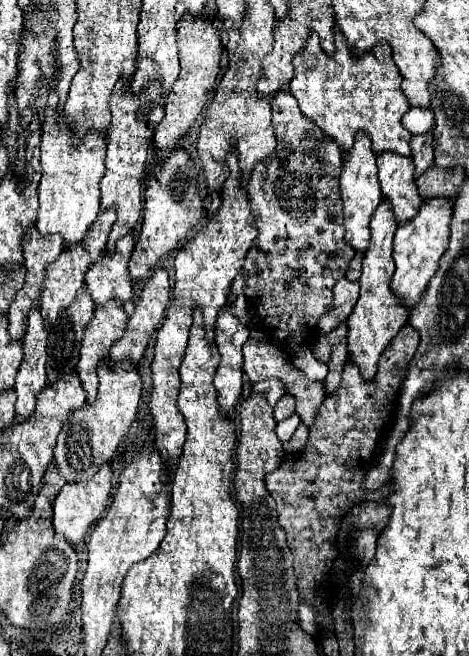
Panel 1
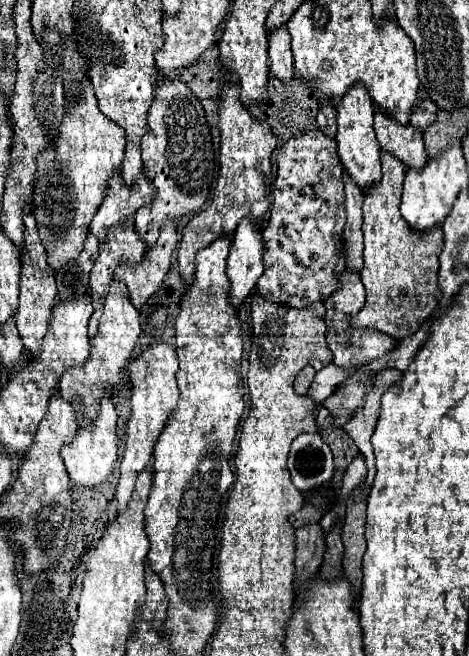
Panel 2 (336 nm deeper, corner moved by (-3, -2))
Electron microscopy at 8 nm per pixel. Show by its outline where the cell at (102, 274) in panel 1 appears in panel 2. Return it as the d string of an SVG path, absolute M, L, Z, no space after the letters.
M140 173L140 181L136 181L134 187L136 189L128 189L128 185L124 185L120 181L120 175L116 175L110 181L110 191L102 201L100 211L94 215L94 219L90 223L90 233L100 243L106 241L110 227L122 225L128 219L132 221L140 207L152 203L156 189L152 189L152 185L148 185L148 179L144 177L144 173Z

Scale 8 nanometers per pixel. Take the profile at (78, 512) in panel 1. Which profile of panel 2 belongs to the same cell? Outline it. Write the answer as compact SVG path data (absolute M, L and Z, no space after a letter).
M108 395L102 401L102 409L100 409L98 419L92 425L88 425L86 429L78 429L74 441L68 447L64 447L60 455L64 459L70 481L78 489L98 487L100 483L104 483L112 475L114 463L118 459L118 447L116 447L116 411L114 411L114 405Z

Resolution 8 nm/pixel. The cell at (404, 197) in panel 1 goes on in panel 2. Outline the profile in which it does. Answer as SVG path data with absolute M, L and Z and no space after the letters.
M386 113L374 115L374 131L380 147L398 157L408 169L424 169L428 155L424 151L422 133L412 125L400 125Z

